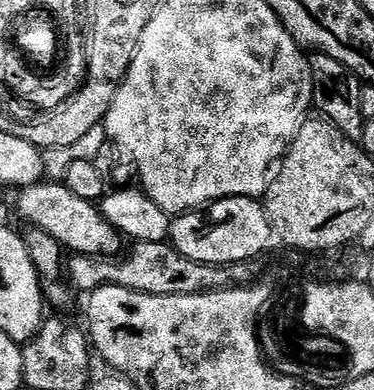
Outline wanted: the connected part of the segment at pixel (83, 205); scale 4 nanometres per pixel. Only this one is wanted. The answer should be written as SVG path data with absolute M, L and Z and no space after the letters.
M43 180L35 186L25 187L19 194L22 194L18 198L19 216L31 222L29 225L33 229L43 230L52 236L71 255L114 256L123 249L123 239L108 224L99 207L88 200L80 200L80 196L76 196L76 192L72 192L61 181Z

